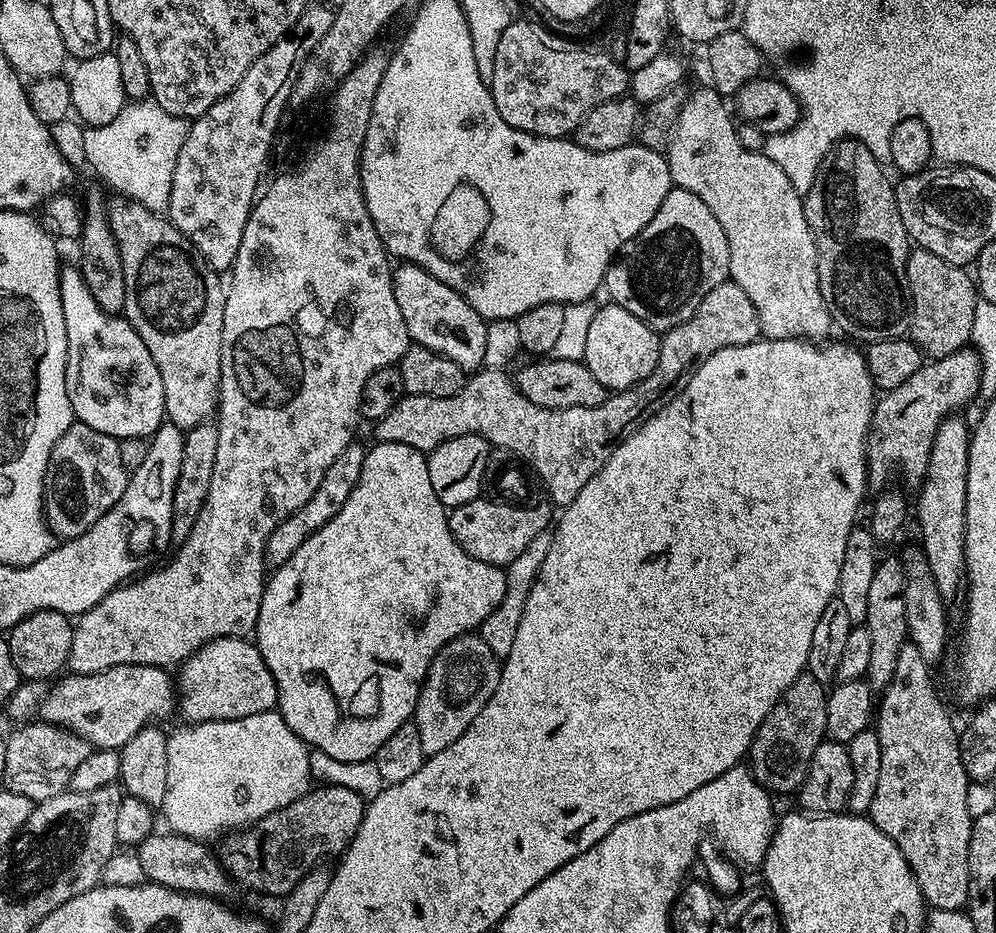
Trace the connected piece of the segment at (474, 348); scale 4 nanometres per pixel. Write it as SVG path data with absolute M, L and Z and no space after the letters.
M407 262L397 263L392 268L392 285L394 298L398 298L398 310L402 310L408 335L415 343L450 358L450 362L458 362L465 370L476 370L483 365L487 323L466 298L446 286L446 282L438 282L434 274Z

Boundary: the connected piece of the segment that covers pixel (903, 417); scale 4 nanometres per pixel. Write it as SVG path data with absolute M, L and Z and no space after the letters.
M965 346L954 354L921 363L920 368L914 370L912 380L920 380L920 388L916 382L912 382L905 387L885 391L881 395L884 397L875 401L868 427L869 433L876 435L877 432L880 435L876 440L876 453L871 453L868 461L868 482L873 489L883 489L891 481L888 479L896 464L900 464L905 478L913 486L923 481L930 446L938 426L948 416L959 413L965 405L976 399L980 385L980 359L971 347Z

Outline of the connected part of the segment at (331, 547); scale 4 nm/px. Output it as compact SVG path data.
M376 442L373 445L373 448L369 447L365 451L364 465L362 466L362 474L358 478L358 486L354 486L350 498L346 498L346 506L342 506L342 510L338 510L338 514L334 514L334 518L330 518L330 522L322 525L314 535L306 538L306 542L302 542L302 546L298 546L298 550L294 550L292 557L282 567L275 569L267 577L264 593L262 594L262 606L258 610L258 622L254 629L256 649L262 654L266 666L270 666L270 674L274 674L274 682L276 683L276 708L279 711L280 717L284 719L286 726L290 726L290 730L294 730L294 734L300 736L301 740L308 745L309 749L321 752L322 754L330 754L330 758L338 758L338 762L362 762L363 760L373 759L378 749L382 746L382 742L386 742L386 738L390 738L390 734L394 734L394 730L398 730L398 726L409 723L413 719L416 703L418 702L418 694L420 693L420 686L428 676L430 662L436 657L438 650L442 650L442 646L446 646L446 642L450 642L454 638L475 633L479 629L480 623L494 610L494 606L498 606L498 602L502 602L502 594L506 594L505 569L495 564L487 564L470 554L466 554L466 550L462 550L462 546L458 546L454 534L448 529L449 509L445 508L442 501L438 498L438 494L434 494L434 486L430 486L430 470L428 469L427 455L418 451L416 448L411 448L398 442L386 442L385 444Z

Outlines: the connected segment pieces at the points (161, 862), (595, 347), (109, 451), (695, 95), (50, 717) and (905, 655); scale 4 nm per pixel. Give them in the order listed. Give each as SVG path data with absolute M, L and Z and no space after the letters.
M165 831L165 836L153 834L135 849L134 854L142 866L145 877L153 884L161 884L170 890L192 892L195 896L215 896L228 898L234 889L234 881L220 864L219 855L207 847L207 843L194 840L190 836L177 836Z
M604 302L597 307L594 322L590 322L590 331L586 338L586 354L583 364L602 382L609 393L621 392L649 376L658 362L660 336L656 329L634 318L630 310L611 302Z
M73 422L66 434L54 442L54 450L50 450L50 462L46 466L44 475L44 518L48 521L49 528L60 538L80 536L106 510L110 510L122 498L128 485L129 472L122 466L120 441L114 436L102 434L102 430L94 430L94 426L86 426L81 422Z
M711 86L696 88L692 92L692 97L689 95L685 99L684 105L680 108L680 113L676 119L676 131L672 133L666 149L668 175L671 183L675 187L690 190L690 194L698 194L698 198L702 198L702 202L706 202L706 206L710 206L710 214L714 214L714 218L718 218L718 226L722 226L722 230L726 234L726 242L730 246L730 270L728 275L731 283L742 286L742 290L746 290L746 298L750 298L750 302L754 304L754 310L758 314L758 322L760 323L760 336L766 340L827 341L829 339L828 331L833 331L834 325L830 310L826 310L826 302L822 298L822 290L818 286L816 243L814 242L814 234L810 234L810 226L806 222L804 198L798 194L798 190L794 190L794 186L790 186L790 178L786 178L784 171L775 162L770 162L768 156L765 156L763 152L746 150L746 146L742 146L742 142L738 142L738 134L736 133L737 121L731 111L728 113L724 109L724 104L726 104L725 97L721 96Z
M119 664L98 674L61 675L51 685L53 688L45 691L39 719L45 724L59 724L62 728L70 729L87 740L93 749L119 750L123 744L130 742L130 738L134 738L134 734L138 734L138 730L164 720L174 712L178 692L174 687L173 673L172 676L170 673L168 668Z
M905 642L898 650L898 662L894 665L894 678L882 690L878 711L874 716L874 730L878 734L878 746L882 746L882 771L878 774L878 790L874 790L874 802L870 802L867 815L902 850L902 858L916 875L918 886L924 895L924 903L932 910L961 911L968 902L968 855L970 854L970 830L973 818L967 809L969 778L966 766L962 766L960 732L952 725L952 716L944 709L936 684L932 681L933 669L922 658L918 646Z

